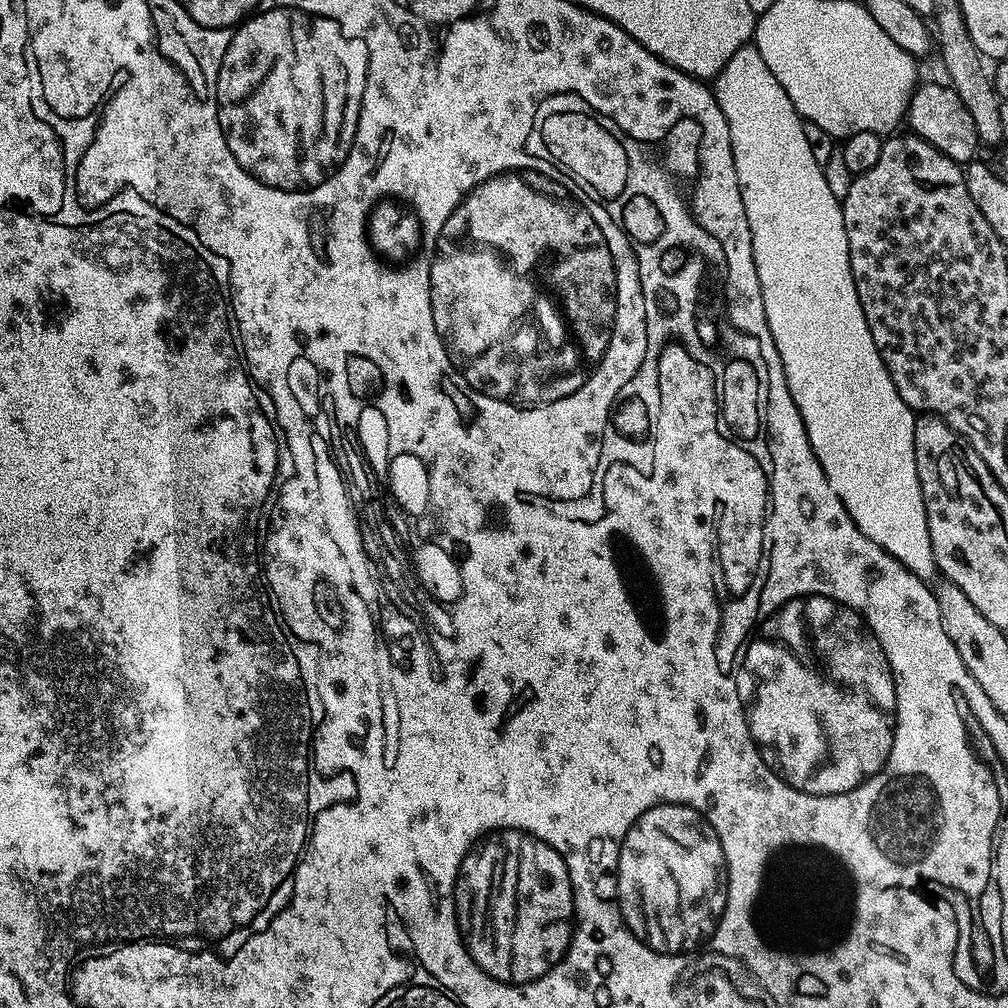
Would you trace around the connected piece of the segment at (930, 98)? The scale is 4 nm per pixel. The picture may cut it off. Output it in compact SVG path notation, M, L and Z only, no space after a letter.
M921 83L916 91L912 93L912 102L908 106L906 124L911 135L919 136L926 141L934 150L938 150L946 158L954 163L967 166L977 159L976 156L982 151L982 143L979 138L978 129L970 111L966 108L962 98L955 89L947 83L924 84Z

